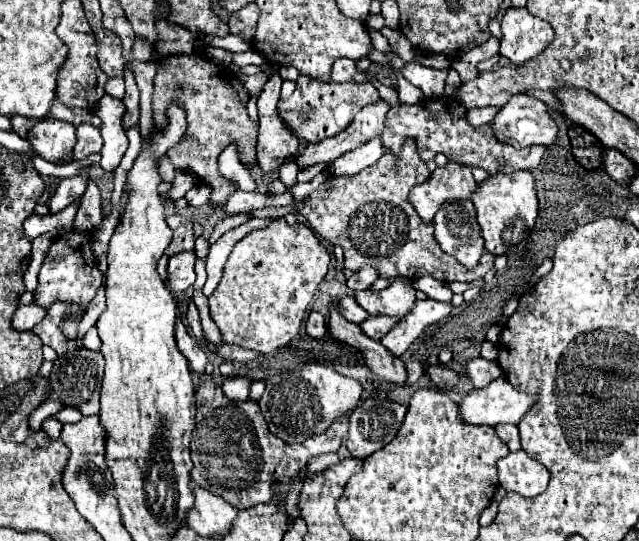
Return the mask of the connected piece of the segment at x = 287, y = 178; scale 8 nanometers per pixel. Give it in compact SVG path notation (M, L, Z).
M287 160L287 164L283 164L283 166L279 168L279 178L281 178L281 182L283 182L287 188L291 188L291 186L297 184L297 170L291 170L291 168L289 168L289 160Z

